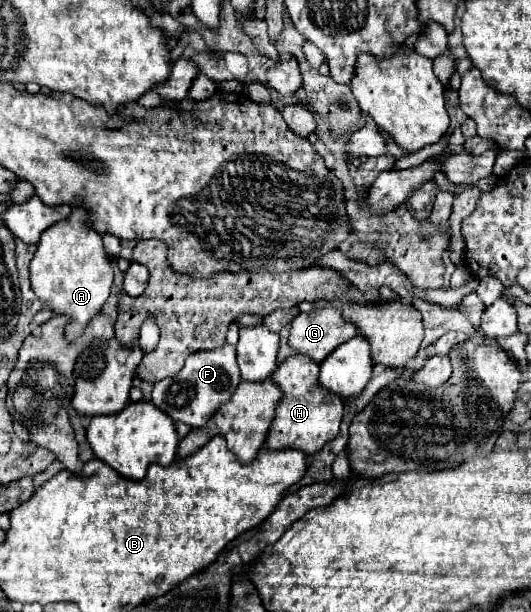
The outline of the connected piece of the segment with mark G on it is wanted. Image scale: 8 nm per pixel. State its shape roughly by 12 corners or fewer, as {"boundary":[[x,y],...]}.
{"boundary":[[334,307],[298,313],[288,345],[322,363],[356,335]]}

